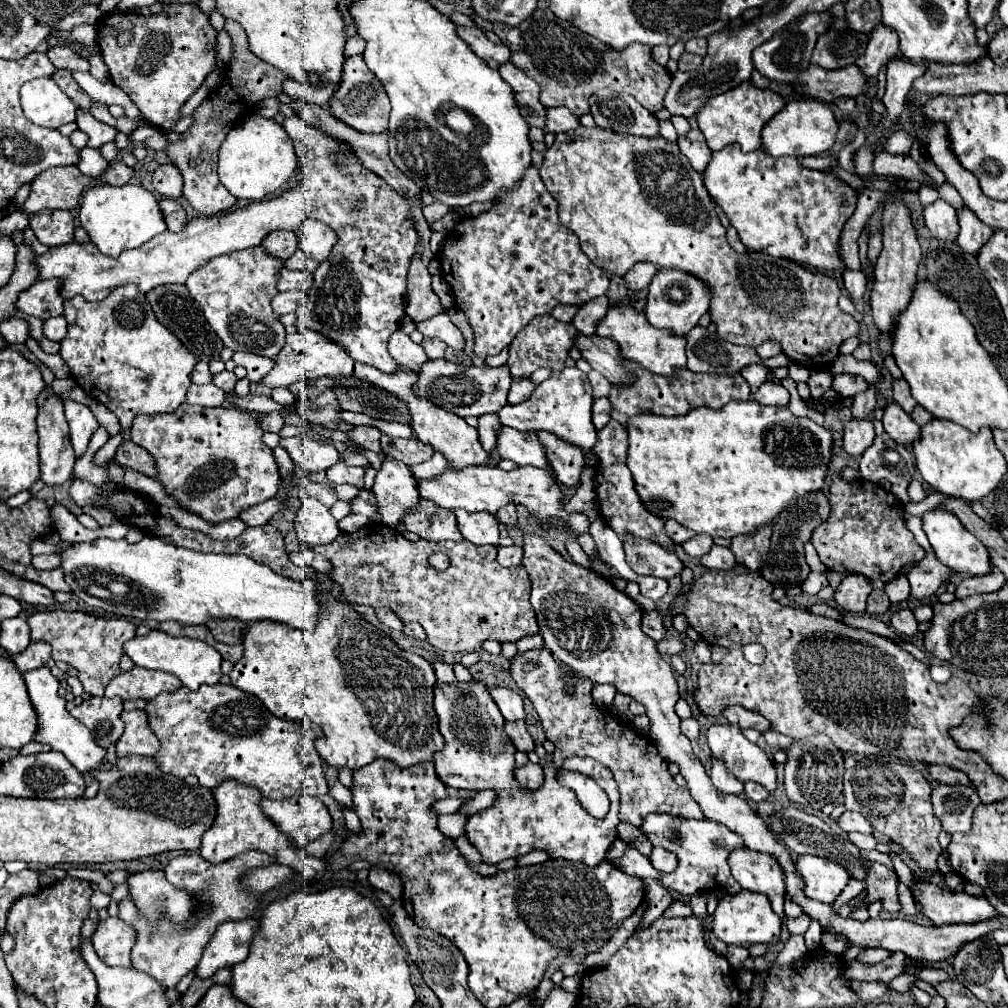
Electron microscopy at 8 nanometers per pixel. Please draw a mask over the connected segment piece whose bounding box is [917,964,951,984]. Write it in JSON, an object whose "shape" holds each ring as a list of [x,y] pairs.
{"shape":[[[931,964],[931,970],[921,968],[921,970],[917,972],[917,978],[923,978],[923,980],[927,980],[927,982],[931,982],[931,984],[937,984],[937,982],[941,982],[941,980],[945,980],[945,978],[951,978],[951,976],[949,976],[945,970],[935,968],[935,964]]]}

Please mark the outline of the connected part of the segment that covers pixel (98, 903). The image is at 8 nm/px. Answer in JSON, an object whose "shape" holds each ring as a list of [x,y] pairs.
{"shape":[[[91,881],[91,886],[93,886],[94,889],[93,898],[91,898],[91,906],[93,906],[95,910],[107,908],[107,906],[109,906],[109,902],[111,902],[111,896],[103,894],[103,892],[99,890],[97,883],[93,881]]]}

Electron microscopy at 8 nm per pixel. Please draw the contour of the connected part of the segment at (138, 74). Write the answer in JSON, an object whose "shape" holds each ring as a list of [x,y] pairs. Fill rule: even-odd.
{"shape":[[[171,4],[163,12],[151,16],[135,12],[107,14],[97,24],[97,30],[97,44],[109,66],[113,84],[127,92],[145,122],[161,130],[167,130],[181,120],[183,104],[217,66],[217,30],[197,4]],[[121,30],[135,34],[135,40],[127,48],[117,46],[115,34]]]}

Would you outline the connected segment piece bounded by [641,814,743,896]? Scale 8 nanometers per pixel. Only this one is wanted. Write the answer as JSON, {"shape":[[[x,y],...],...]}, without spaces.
{"shape":[[[647,814],[647,818],[643,818],[641,830],[653,846],[659,846],[677,854],[677,858],[679,858],[677,872],[662,875],[660,883],[663,888],[685,894],[685,896],[693,896],[693,894],[705,890],[705,888],[699,888],[699,878],[703,878],[703,872],[713,882],[725,884],[729,878],[727,856],[731,850],[743,846],[743,840],[735,832],[729,832],[723,824],[711,822],[709,818],[691,820],[691,818],[683,818],[683,816],[671,816],[671,814]]]}

